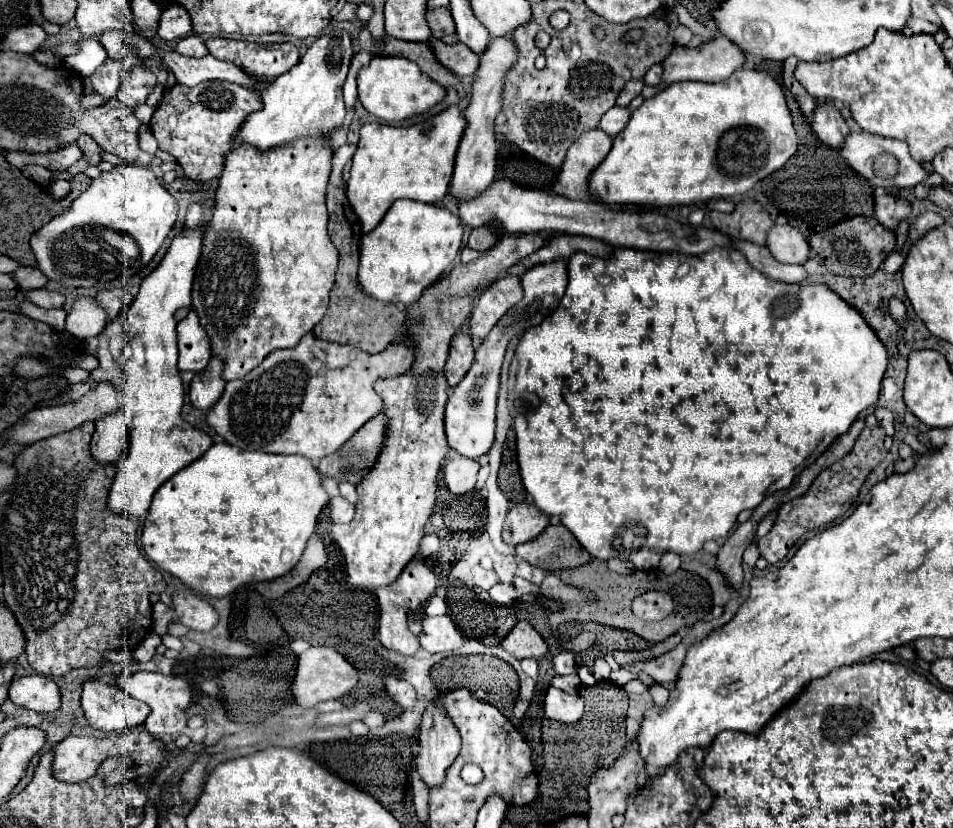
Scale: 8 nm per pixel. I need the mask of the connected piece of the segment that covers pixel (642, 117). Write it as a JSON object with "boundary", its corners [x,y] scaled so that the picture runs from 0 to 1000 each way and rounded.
{"boundary":[[[774,83],[758,100],[707,100],[661,139],[659,151],[646,163],[638,190],[623,204],[619,228],[640,250],[707,250],[741,243],[745,238],[774,236],[810,211],[833,187],[837,165],[823,120],[821,105],[800,86]]]}

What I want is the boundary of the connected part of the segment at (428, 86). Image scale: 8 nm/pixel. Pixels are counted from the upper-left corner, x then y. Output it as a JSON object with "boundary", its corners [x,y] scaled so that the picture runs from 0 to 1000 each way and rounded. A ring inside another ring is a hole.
{"boundary":[[[390,69],[384,81],[376,88],[376,117],[380,127],[395,139],[397,144],[403,144],[407,149],[422,146],[426,141],[445,136],[460,122],[464,122],[468,115],[466,105],[451,98],[447,91],[441,88],[439,79],[432,74],[424,74],[418,69]]]}

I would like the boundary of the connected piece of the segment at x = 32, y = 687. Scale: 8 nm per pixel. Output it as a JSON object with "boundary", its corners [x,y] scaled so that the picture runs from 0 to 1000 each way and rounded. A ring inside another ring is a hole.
{"boundary":[[[40,813],[15,820],[10,827],[10,844],[21,854],[42,861],[55,861],[63,856],[61,827]]]}

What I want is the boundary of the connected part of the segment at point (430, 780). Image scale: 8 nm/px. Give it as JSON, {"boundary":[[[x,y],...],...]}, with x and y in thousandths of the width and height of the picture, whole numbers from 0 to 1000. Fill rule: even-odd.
{"boundary":[[[455,844],[445,856],[439,890],[443,905],[437,917],[437,929],[449,950],[462,948],[468,929],[481,914],[485,897],[481,880],[476,880],[472,866],[468,866],[468,859]]]}

